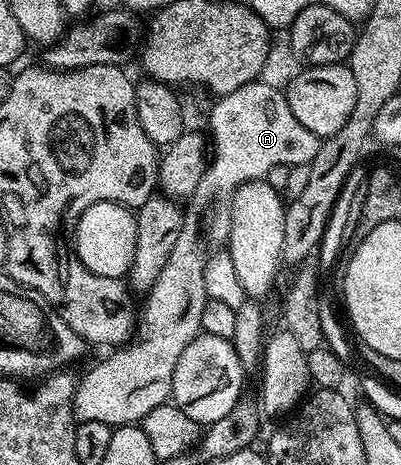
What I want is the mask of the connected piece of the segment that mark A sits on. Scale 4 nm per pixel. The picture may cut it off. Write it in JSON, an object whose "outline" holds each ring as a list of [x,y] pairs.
{"outline":[[[254,81],[243,85],[239,89],[235,89],[235,93],[227,93],[220,96],[216,100],[217,103],[209,111],[209,131],[207,130],[208,138],[211,140],[211,158],[208,160],[203,177],[199,181],[199,185],[195,189],[195,193],[189,196],[187,202],[183,207],[183,214],[181,216],[181,232],[179,233],[179,241],[175,241],[175,249],[171,249],[171,257],[167,257],[167,265],[163,265],[163,273],[159,273],[159,281],[155,281],[155,285],[147,293],[149,299],[145,303],[145,308],[140,308],[139,322],[135,327],[135,338],[132,341],[126,342],[124,345],[118,346],[114,355],[106,357],[102,363],[97,363],[89,372],[86,373],[82,379],[81,384],[76,384],[75,392],[73,395],[73,409],[76,418],[82,423],[87,421],[103,421],[108,427],[119,428],[126,425],[140,424],[147,417],[147,413],[151,413],[151,409],[155,409],[159,405],[170,402],[172,396],[172,378],[175,372],[175,365],[179,362],[179,357],[182,356],[184,349],[187,345],[192,343],[201,331],[201,318],[203,317],[203,309],[207,302],[207,296],[205,294],[205,274],[207,273],[207,267],[209,260],[215,255],[218,250],[217,246],[224,244],[229,238],[231,233],[231,209],[233,208],[233,202],[235,201],[235,193],[245,183],[250,183],[256,179],[264,179],[267,172],[271,170],[275,165],[283,165],[288,163],[294,165],[297,163],[310,163],[315,157],[315,153],[321,147],[322,140],[317,138],[315,133],[311,133],[307,129],[303,129],[303,125],[299,125],[299,121],[295,121],[295,113],[291,113],[291,105],[287,105],[287,97],[284,90],[279,88],[271,88],[269,85],[265,85],[260,81]]]}

